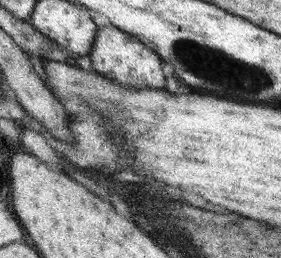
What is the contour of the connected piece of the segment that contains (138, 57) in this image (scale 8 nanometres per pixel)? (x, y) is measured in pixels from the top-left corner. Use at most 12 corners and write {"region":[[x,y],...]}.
{"region":[[114,25],[98,29],[94,71],[124,87],[164,89],[162,57]]}

